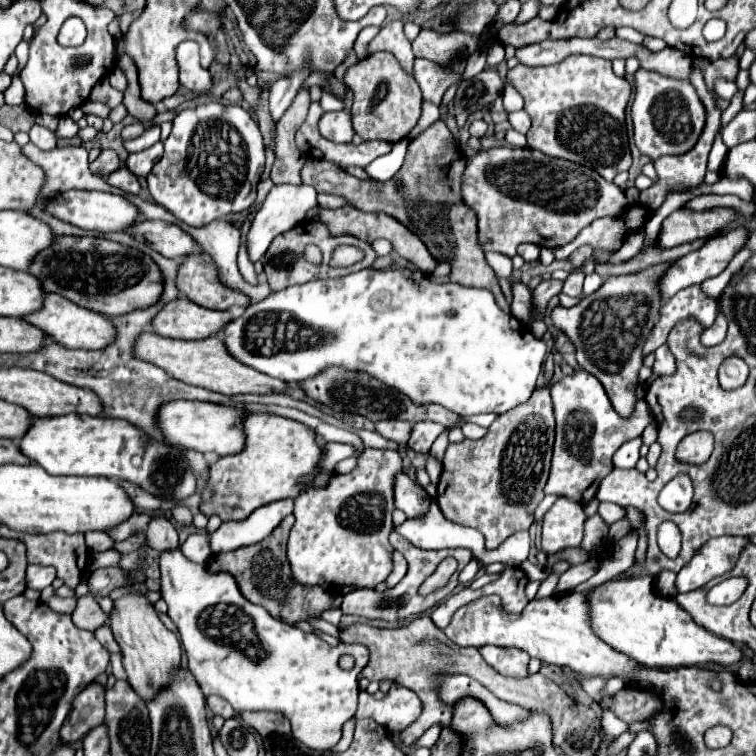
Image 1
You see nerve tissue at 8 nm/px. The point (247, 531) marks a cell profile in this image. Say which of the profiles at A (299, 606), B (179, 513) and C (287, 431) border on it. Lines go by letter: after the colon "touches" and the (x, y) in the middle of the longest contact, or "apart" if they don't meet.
A: touches (251, 543)
B: apart
C: touches (257, 509)

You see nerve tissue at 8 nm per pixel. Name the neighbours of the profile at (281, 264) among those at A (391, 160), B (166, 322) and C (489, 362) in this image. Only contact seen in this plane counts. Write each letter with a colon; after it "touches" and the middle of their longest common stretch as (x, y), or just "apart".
A: apart
B: apart
C: touches (321, 278)

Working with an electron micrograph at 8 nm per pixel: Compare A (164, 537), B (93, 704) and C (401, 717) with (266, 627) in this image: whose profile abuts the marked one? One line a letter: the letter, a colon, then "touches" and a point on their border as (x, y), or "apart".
A: touches (169, 549)
B: apart
C: touches (357, 704)

